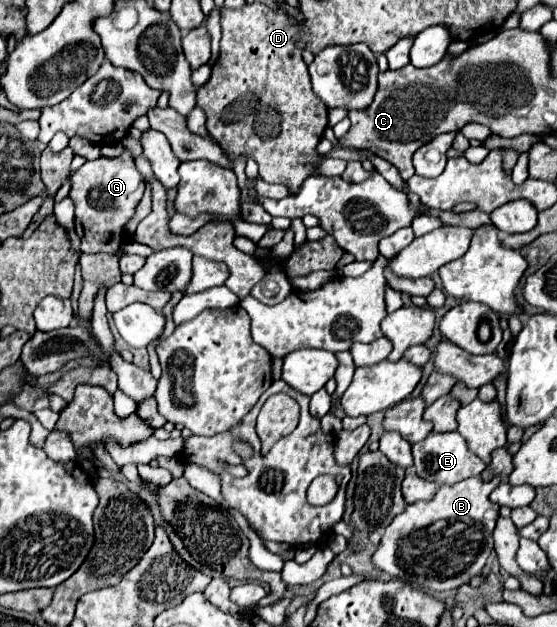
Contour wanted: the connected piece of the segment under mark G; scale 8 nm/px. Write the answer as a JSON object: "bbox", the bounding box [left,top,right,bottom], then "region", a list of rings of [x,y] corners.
{"bbox":[69,150,145,254],"region":[[[125,150],[119,158],[99,158],[85,162],[71,176],[71,182],[73,186],[69,198],[75,202],[75,232],[81,238],[81,252],[121,254],[125,242],[125,226],[133,218],[145,190],[143,178],[133,164],[133,156]]]}

